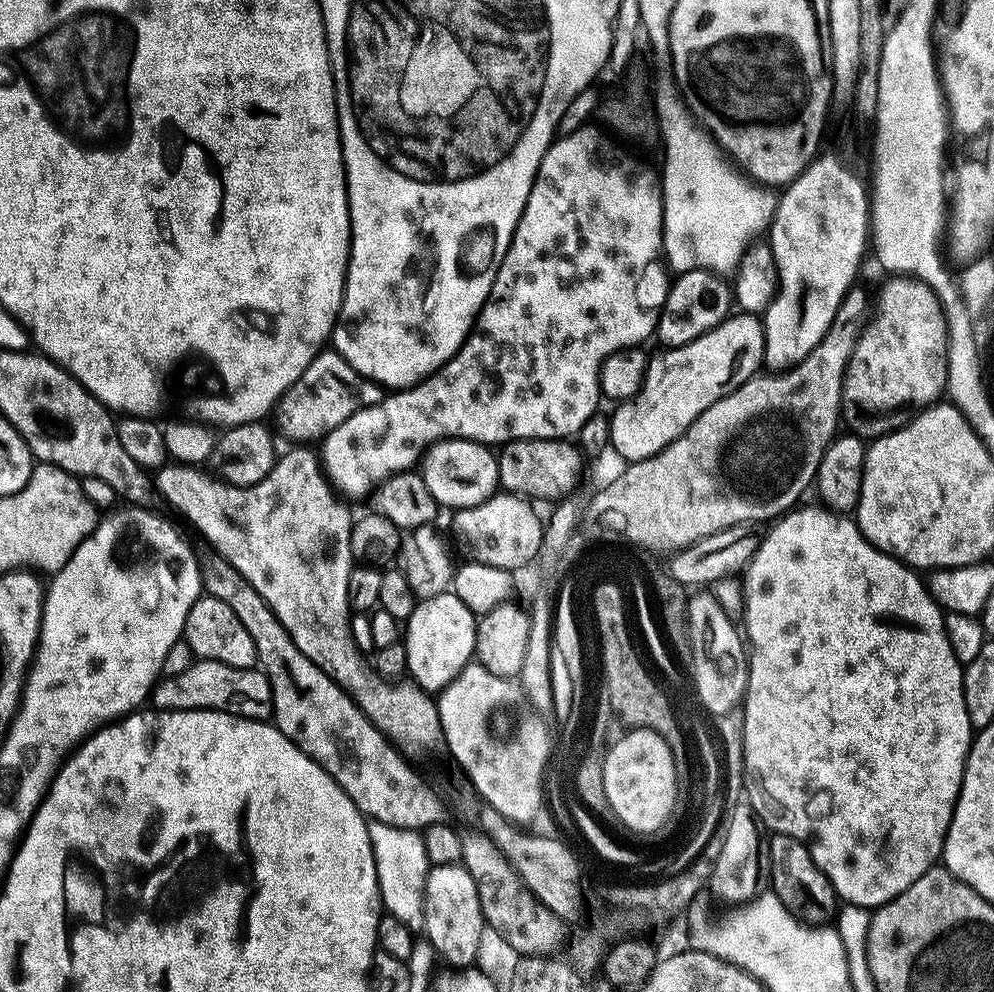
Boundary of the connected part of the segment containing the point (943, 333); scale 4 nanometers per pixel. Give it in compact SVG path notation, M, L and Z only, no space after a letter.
M894 278L886 285L888 305L869 323L844 376L844 398L864 412L896 412L899 408L920 410L931 406L945 395L948 386L948 327L944 307L930 286L915 278Z

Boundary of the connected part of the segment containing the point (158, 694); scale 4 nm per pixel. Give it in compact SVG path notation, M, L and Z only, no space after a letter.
M196 658L190 670L163 677L153 689L150 702L159 711L189 712L206 708L247 720L267 721L272 716L272 687L267 672L259 667L235 668L222 662Z

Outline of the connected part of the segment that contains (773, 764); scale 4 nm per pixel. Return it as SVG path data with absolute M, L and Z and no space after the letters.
M808 504L797 506L784 513L771 525L772 528L757 543L756 552L749 561L747 567L742 573L743 593L744 593L744 609L742 615L742 632L746 637L747 647L750 649L748 658L748 693L744 695L744 703L742 705L742 723L744 737L744 770L747 776L746 792L750 797L752 809L756 812L757 817L762 821L763 827L769 833L779 834L781 836L789 836L790 838L798 838L810 850L810 854L814 858L814 862L822 870L822 874L826 874L826 878L832 884L832 889L836 891L837 897L844 904L857 904L860 908L875 910L884 904L888 904L894 898L898 898L898 894L902 894L902 890L906 890L910 886L914 886L914 882L918 882L918 878L922 878L922 874L926 874L926 870L930 870L944 855L944 843L948 837L950 830L950 822L952 815L956 809L956 803L960 797L960 787L964 781L964 765L968 762L968 749L972 746L974 739L974 729L970 722L970 714L966 710L966 698L964 697L964 669L960 663L960 659L954 654L954 650L950 650L950 638L946 634L946 626L944 625L945 613L939 604L936 603L936 597L932 595L929 585L919 580L917 573L909 568L902 560L883 552L881 548L876 548L866 537L860 532L859 526L856 525L855 519L851 515L845 514L840 510L833 510L828 506L816 504Z

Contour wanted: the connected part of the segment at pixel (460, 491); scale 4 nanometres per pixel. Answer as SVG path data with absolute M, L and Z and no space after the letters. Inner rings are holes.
M441 438L433 440L431 444L423 449L418 460L418 474L426 482L430 494L437 505L448 507L448 510L459 510L462 508L473 508L494 495L497 491L500 475L498 474L497 453L487 444L479 444L473 440L462 440L459 438Z

